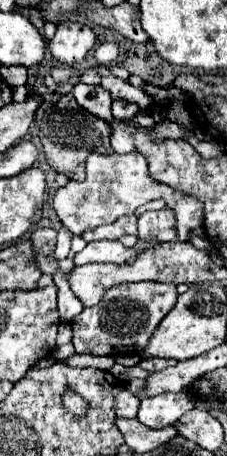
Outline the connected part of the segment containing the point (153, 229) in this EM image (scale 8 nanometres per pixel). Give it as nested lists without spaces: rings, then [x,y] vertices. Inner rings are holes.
[[[167,207],[163,211],[147,211],[139,217],[139,237],[159,241],[175,241],[175,215]]]

